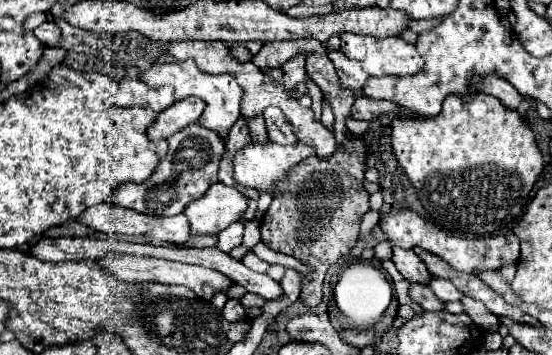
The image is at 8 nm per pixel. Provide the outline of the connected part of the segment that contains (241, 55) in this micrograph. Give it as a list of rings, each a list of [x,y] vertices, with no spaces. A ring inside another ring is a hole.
[[[235,43],[235,47],[231,47],[231,49],[229,49],[229,53],[231,53],[239,63],[247,63],[247,61],[251,61],[251,59],[253,59],[251,51],[249,51],[243,43]]]

